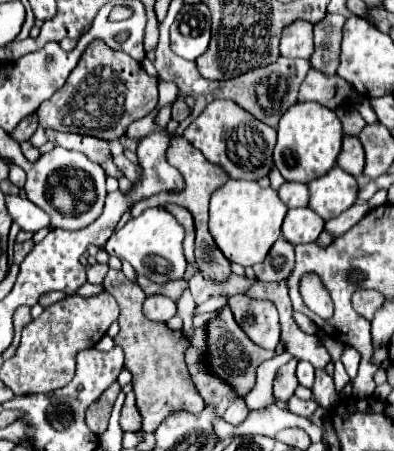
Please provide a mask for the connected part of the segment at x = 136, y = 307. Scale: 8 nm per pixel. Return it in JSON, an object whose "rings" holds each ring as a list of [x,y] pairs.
{"rings":[[[108,270],[104,278],[104,288],[116,298],[120,306],[120,318],[118,318],[120,332],[116,334],[114,342],[122,346],[126,354],[124,366],[134,376],[132,382],[134,382],[136,404],[140,408],[142,422],[144,422],[142,430],[154,432],[168,418],[168,414],[178,410],[200,414],[204,410],[204,402],[188,378],[188,368],[184,362],[188,340],[182,338],[182,332],[172,332],[168,330],[166,324],[152,322],[142,314],[144,292],[134,282],[130,282],[122,270]]]}

